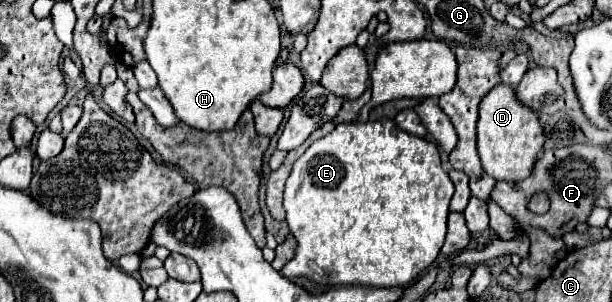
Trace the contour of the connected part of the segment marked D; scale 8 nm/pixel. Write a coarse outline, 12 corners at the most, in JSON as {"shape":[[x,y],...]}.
{"shape":[[514,89],[480,101],[478,155],[498,181],[524,181],[544,145]]}

